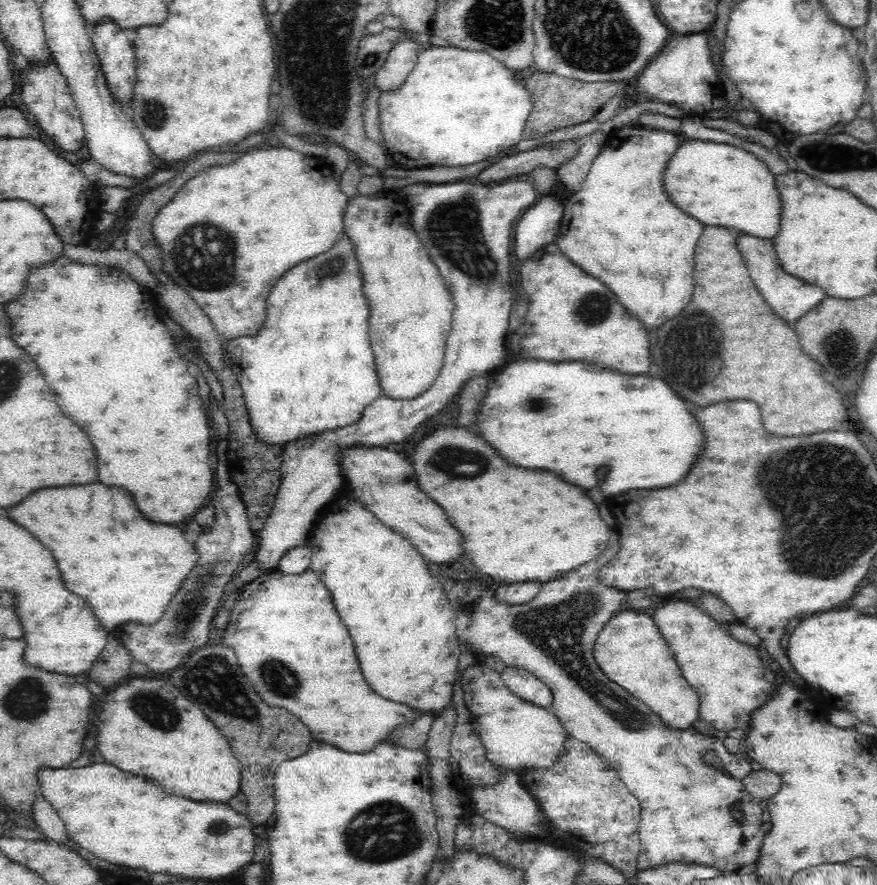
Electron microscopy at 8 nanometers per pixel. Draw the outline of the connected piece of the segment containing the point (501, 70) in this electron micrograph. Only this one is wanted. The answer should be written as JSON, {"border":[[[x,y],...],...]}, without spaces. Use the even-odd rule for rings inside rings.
{"border":[[[452,45],[423,46],[415,67],[410,71],[405,83],[395,91],[383,92],[378,101],[378,110],[380,111],[380,130],[386,141],[385,150],[389,155],[388,160],[397,164],[402,169],[422,168],[425,166],[436,166],[436,164],[446,164],[446,166],[468,166],[478,160],[486,160],[490,156],[498,155],[504,152],[508,146],[514,146],[523,139],[523,130],[533,109],[533,102],[530,91],[519,83],[515,78],[515,72],[508,70],[506,66],[500,66],[501,62],[497,58],[492,58],[491,54],[476,52],[471,48],[458,48]]]}

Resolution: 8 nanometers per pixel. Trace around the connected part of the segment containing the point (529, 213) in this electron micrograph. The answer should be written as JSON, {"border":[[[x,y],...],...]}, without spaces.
{"border":[[[548,194],[522,213],[513,234],[514,250],[520,260],[559,238],[563,210],[563,201]]]}

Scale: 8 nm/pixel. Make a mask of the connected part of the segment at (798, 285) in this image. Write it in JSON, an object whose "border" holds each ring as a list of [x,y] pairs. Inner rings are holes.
{"border":[[[738,234],[738,250],[742,252],[750,276],[754,278],[754,284],[758,286],[760,294],[764,296],[764,300],[774,308],[774,312],[787,320],[788,322],[796,321],[800,316],[804,316],[806,312],[818,305],[818,302],[824,300],[824,290],[820,290],[818,286],[812,286],[800,278],[792,278],[790,274],[786,274],[780,266],[780,260],[776,256],[774,244],[772,240],[760,240],[760,238],[752,238],[748,234]]]}

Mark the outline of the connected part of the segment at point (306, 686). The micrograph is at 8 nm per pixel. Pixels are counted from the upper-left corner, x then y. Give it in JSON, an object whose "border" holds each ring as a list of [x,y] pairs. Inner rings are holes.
{"border":[[[312,569],[297,575],[276,570],[244,585],[225,628],[223,644],[236,652],[242,672],[254,684],[264,702],[290,710],[310,728],[314,740],[332,744],[339,750],[356,754],[372,752],[378,744],[386,742],[390,732],[420,718],[419,710],[372,694],[354,654],[354,642],[332,604],[330,592]],[[284,698],[292,698],[302,706],[282,706]]]}

